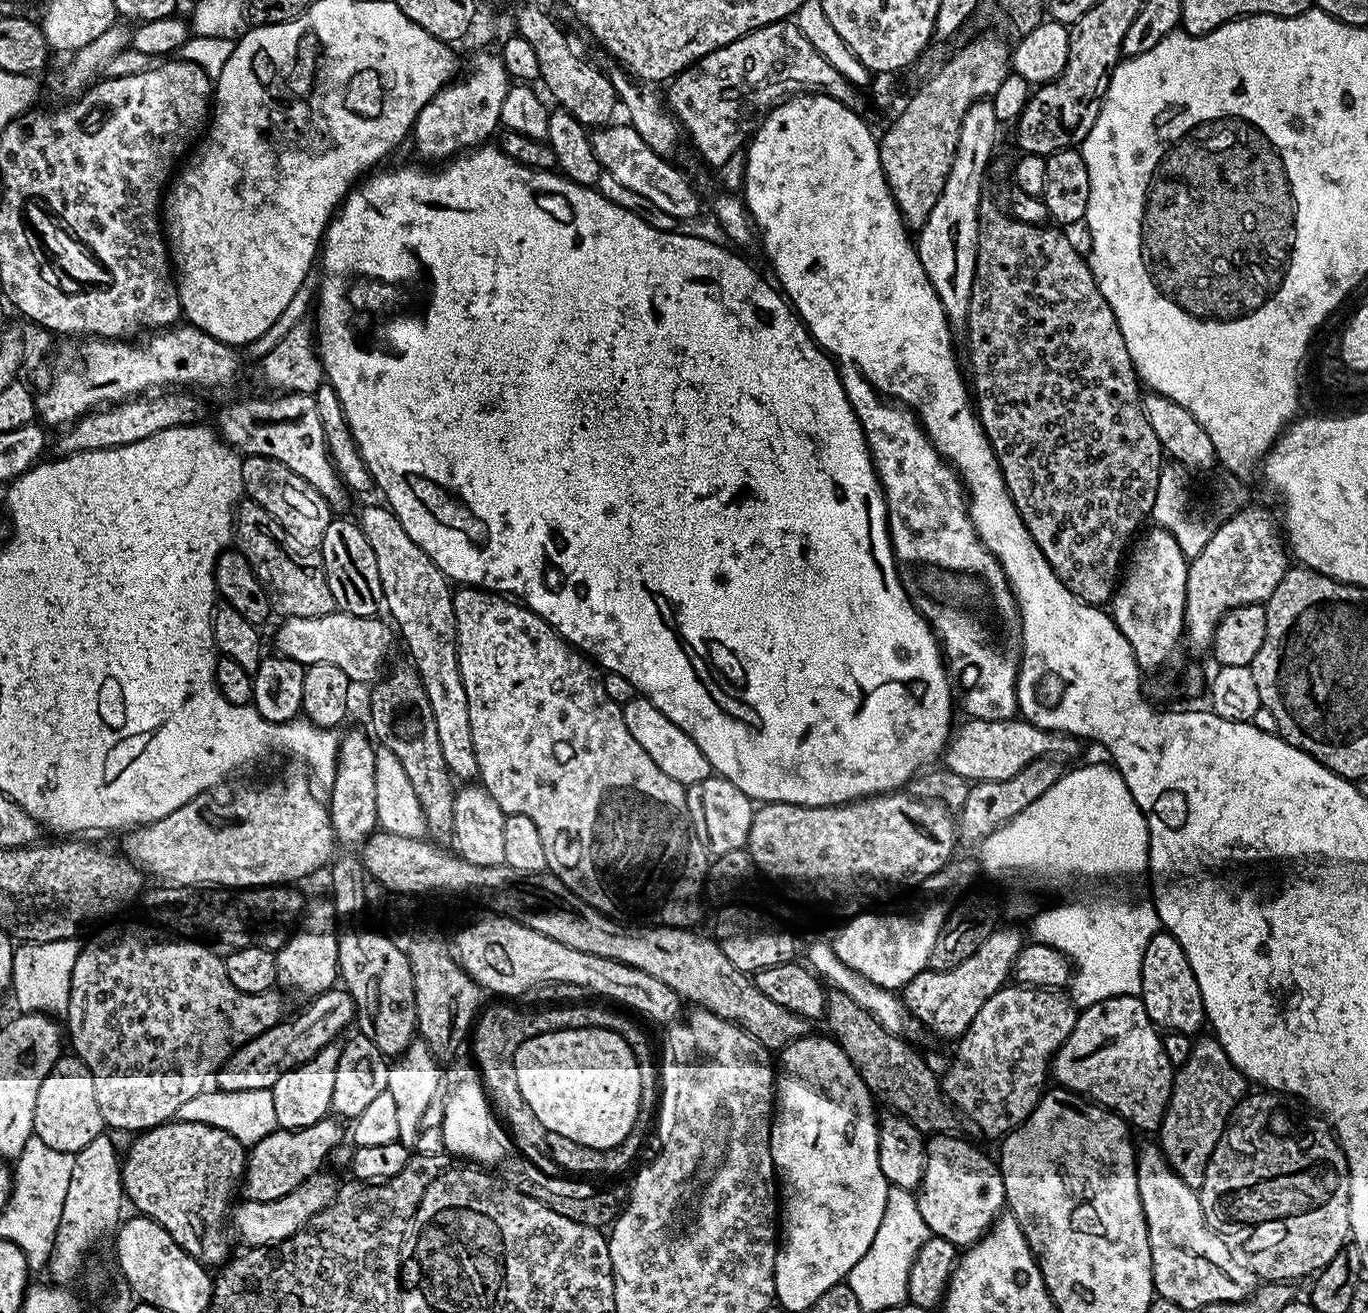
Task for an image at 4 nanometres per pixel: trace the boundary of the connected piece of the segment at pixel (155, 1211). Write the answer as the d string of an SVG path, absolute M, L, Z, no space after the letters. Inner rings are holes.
M178 1119L149 1128L133 1140L128 1157L124 1156L119 1165L127 1203L132 1203L139 1215L158 1222L186 1254L201 1264L223 1265L230 1256L224 1215L230 1212L232 1187L244 1179L245 1145L218 1126Z

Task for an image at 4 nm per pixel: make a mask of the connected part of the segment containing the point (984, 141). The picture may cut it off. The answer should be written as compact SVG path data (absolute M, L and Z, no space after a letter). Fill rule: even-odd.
M991 99L979 100L970 106L970 110L966 110L962 130L958 130L958 146L954 150L954 162L950 166L946 186L942 186L942 194L938 194L934 210L930 210L930 218L926 218L914 240L922 266L946 310L948 323L953 326L964 326L968 322L976 269L980 202L986 196L984 175L996 152L996 135L1000 128L1002 122L996 116L996 106Z

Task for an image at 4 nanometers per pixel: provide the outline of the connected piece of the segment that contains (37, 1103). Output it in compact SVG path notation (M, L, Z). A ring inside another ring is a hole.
M61 1055L52 1073L42 1078L38 1098L34 1098L32 1135L53 1150L75 1154L84 1146L89 1146L105 1128L102 1110L98 1110L98 1097L94 1094L94 1078L90 1070L86 1070L86 1066L76 1055Z

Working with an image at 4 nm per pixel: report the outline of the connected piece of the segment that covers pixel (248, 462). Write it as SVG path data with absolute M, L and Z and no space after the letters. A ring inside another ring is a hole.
M244 456L242 459L242 482L244 483L244 496L254 501L266 514L270 514L298 542L298 546L319 549L322 538L326 534L326 526L334 518L333 509L326 498L306 482L290 466L282 466L274 458L265 456Z

